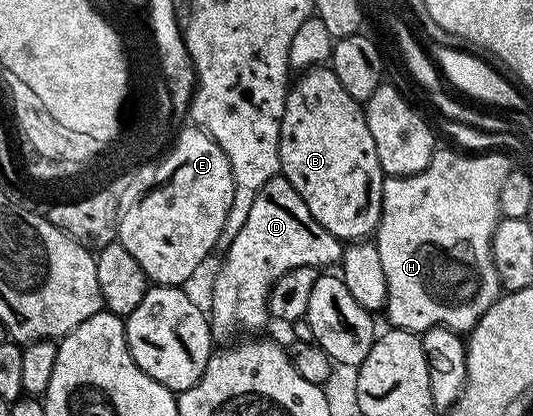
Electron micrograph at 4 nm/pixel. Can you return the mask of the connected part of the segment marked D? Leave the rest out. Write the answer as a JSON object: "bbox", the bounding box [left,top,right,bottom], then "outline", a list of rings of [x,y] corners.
{"bbox":[209,175,344,337],"outline":[[[283,175],[269,178],[261,190],[257,190],[257,198],[253,198],[253,207],[249,209],[249,218],[245,218],[245,226],[237,230],[237,234],[226,245],[227,257],[211,284],[211,308],[209,319],[211,321],[212,337],[231,336],[238,328],[244,328],[244,333],[255,334],[258,328],[269,324],[267,300],[271,297],[271,288],[289,270],[297,270],[301,266],[309,266],[316,270],[323,270],[326,264],[338,265],[343,259],[344,245],[313,214],[309,214],[309,206],[301,202],[301,194],[293,190],[293,186]]]}

